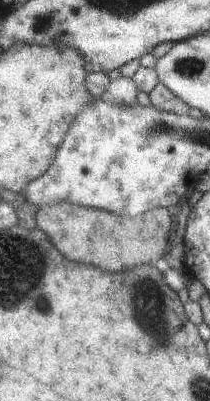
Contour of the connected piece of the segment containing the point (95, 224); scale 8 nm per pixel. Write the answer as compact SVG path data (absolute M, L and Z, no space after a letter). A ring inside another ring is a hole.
M57 201L37 208L34 221L35 227L47 235L50 243L58 249L62 257L70 261L96 265L106 271L118 271L138 263L154 265L158 259L161 259L168 249L167 241L174 229L172 214L172 210L154 207L146 213L127 218L96 208Z

